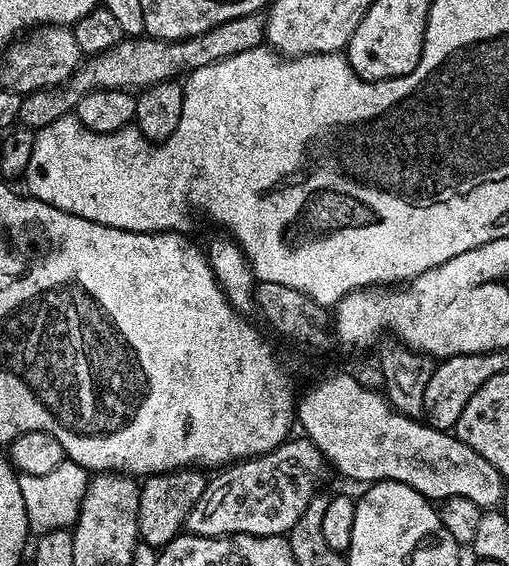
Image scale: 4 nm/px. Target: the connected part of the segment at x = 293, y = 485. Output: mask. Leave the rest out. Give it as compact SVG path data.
M291 437L285 443L270 451L267 455L256 455L252 459L244 459L240 463L219 470L218 475L207 482L200 501L188 513L185 530L192 535L216 537L217 535L280 535L285 536L300 521L304 509L312 501L319 490L322 474L328 471L326 458L316 449L311 439Z

